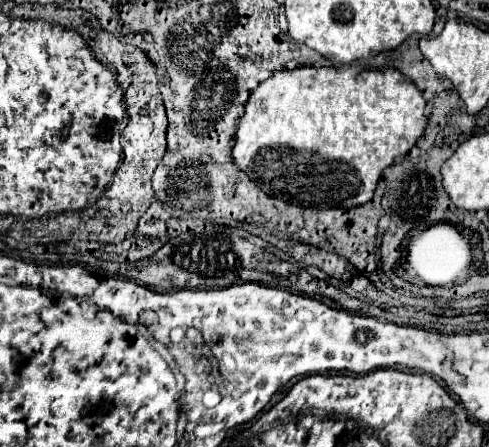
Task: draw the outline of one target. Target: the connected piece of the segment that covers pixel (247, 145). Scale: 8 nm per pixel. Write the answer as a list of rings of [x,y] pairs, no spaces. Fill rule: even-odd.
[[[301,66],[295,70],[281,70],[275,72],[275,76],[267,78],[257,86],[257,90],[251,92],[247,104],[245,104],[245,114],[237,126],[235,134],[235,148],[233,148],[233,158],[235,164],[253,178],[265,190],[265,194],[281,198],[285,202],[293,202],[299,206],[317,206],[317,208],[351,208],[351,206],[361,206],[369,202],[375,194],[375,188],[383,176],[383,170],[395,162],[397,156],[409,154],[409,150],[417,144],[417,140],[423,136],[427,128],[427,118],[425,118],[425,106],[427,100],[423,98],[421,90],[399,70],[395,68],[385,68],[385,70],[363,70],[359,74],[353,74],[353,70],[343,70],[343,68],[315,68],[315,66]]]

